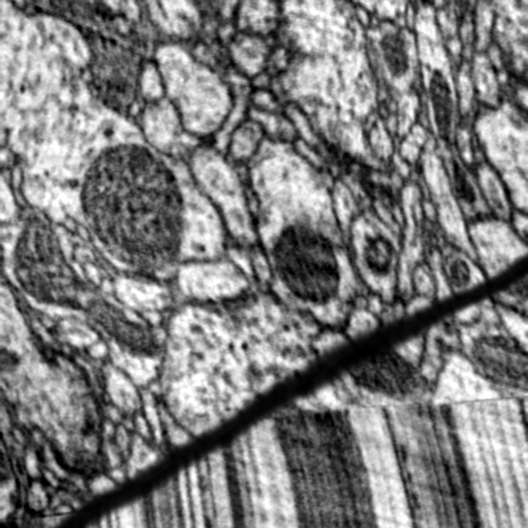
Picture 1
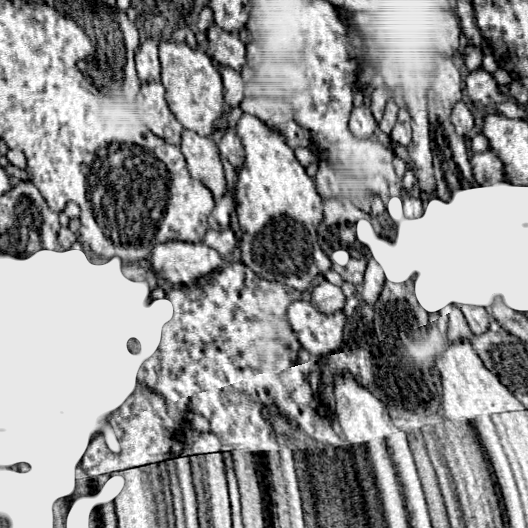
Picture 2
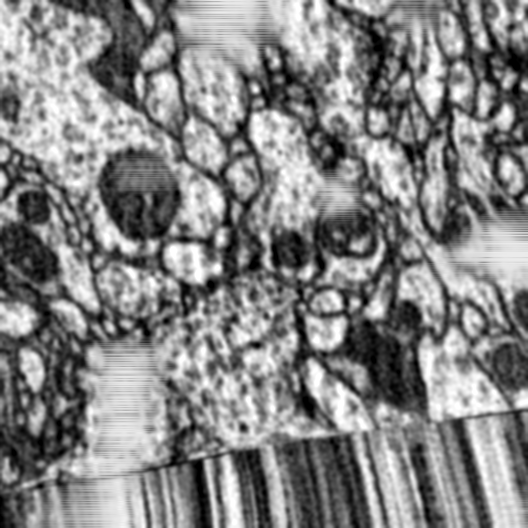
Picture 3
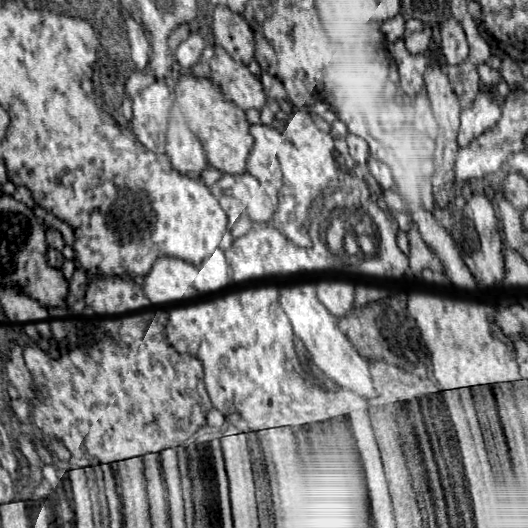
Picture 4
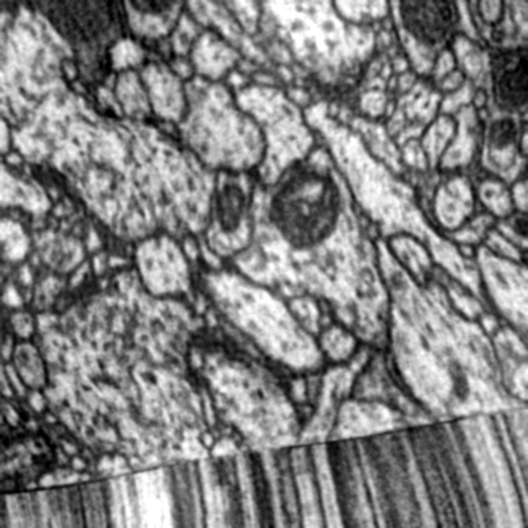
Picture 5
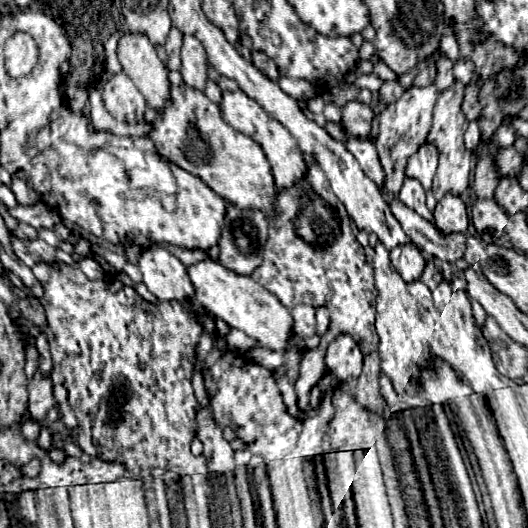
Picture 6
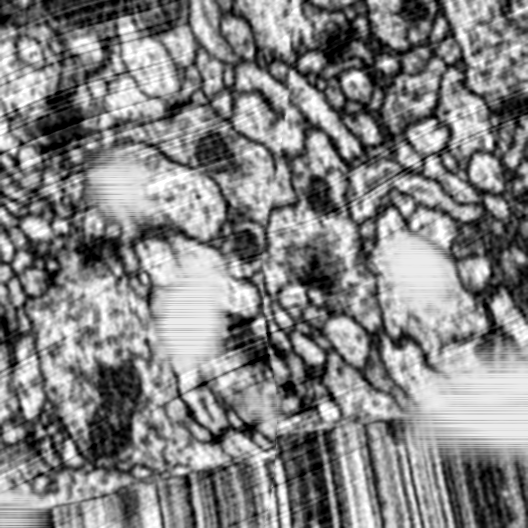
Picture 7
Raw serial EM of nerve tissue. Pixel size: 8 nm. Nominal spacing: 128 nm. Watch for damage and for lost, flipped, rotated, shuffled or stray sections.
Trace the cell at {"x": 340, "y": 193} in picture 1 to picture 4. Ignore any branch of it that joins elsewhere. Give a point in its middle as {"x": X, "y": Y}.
{"x": 384, "y": 176}

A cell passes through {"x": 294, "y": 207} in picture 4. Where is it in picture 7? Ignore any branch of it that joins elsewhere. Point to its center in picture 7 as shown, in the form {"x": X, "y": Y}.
{"x": 254, "y": 118}

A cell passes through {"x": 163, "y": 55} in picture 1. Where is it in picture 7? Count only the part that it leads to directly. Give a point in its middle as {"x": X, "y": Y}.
{"x": 195, "y": 137}

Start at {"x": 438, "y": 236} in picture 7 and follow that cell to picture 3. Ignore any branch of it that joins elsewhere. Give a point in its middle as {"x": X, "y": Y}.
{"x": 420, "y": 302}

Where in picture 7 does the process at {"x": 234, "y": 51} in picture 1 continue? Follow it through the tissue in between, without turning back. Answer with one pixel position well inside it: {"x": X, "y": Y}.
{"x": 212, "y": 68}

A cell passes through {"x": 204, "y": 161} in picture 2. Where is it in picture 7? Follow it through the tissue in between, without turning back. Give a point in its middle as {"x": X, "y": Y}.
{"x": 148, "y": 62}

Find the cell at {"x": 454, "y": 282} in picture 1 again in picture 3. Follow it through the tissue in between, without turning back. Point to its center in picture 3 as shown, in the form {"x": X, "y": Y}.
{"x": 466, "y": 237}

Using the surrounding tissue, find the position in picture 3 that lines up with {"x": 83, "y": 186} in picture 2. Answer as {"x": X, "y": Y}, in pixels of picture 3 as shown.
{"x": 96, "y": 189}

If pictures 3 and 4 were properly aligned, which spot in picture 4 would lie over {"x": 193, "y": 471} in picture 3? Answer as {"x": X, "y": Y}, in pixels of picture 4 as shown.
{"x": 203, "y": 453}

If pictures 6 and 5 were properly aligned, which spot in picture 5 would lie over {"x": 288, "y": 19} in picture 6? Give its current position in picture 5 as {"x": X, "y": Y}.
{"x": 309, "y": 6}

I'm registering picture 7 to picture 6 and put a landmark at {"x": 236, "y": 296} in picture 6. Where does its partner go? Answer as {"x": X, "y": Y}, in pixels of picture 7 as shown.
{"x": 232, "y": 290}

